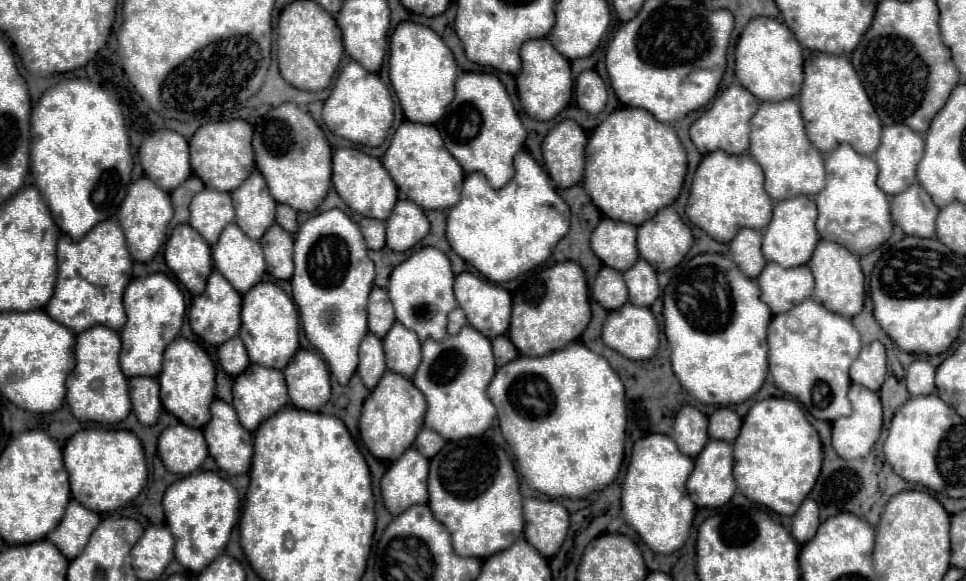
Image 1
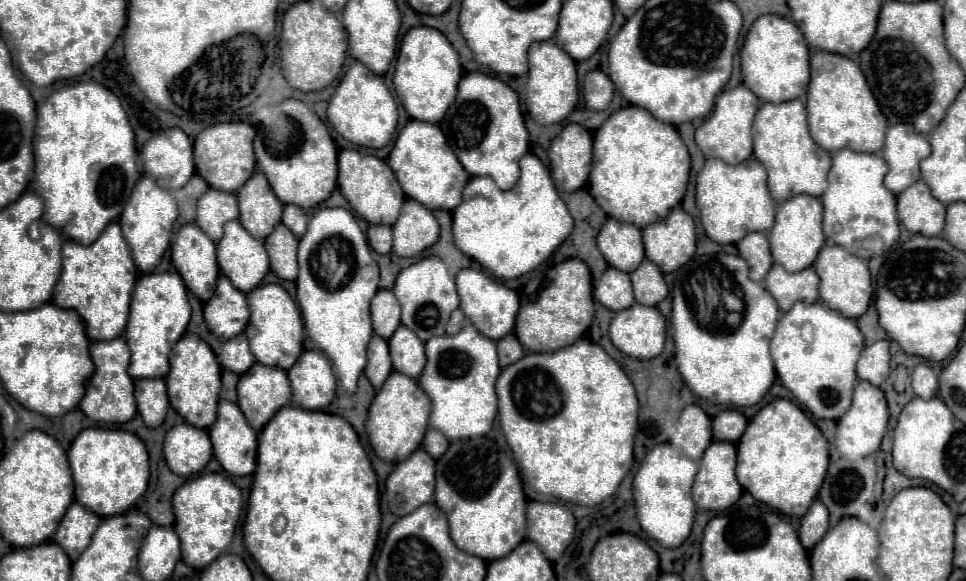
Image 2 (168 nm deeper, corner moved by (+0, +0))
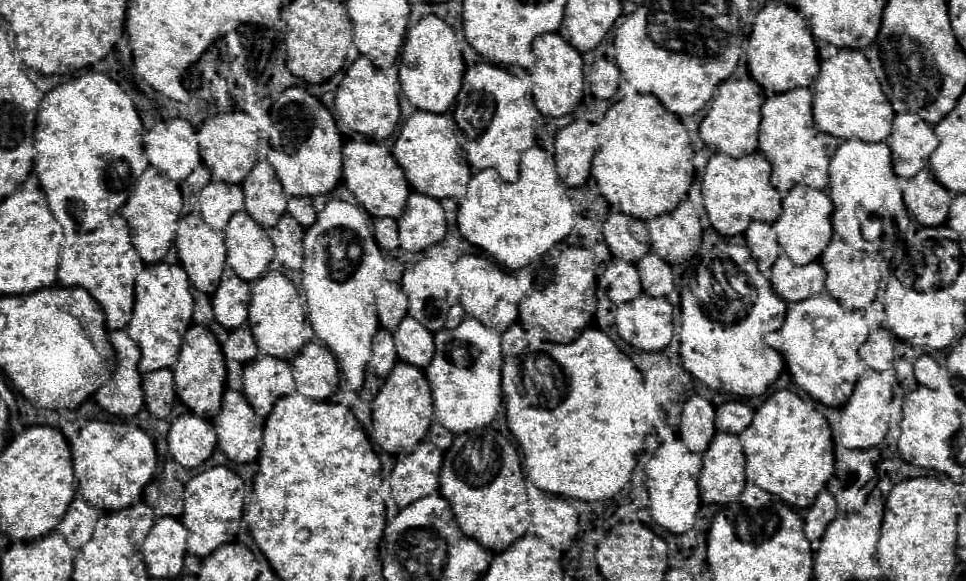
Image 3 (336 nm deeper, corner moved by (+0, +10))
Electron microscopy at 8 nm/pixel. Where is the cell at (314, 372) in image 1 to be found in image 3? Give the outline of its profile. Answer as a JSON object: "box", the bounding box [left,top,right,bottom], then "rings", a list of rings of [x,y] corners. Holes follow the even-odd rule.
{"box":[291,343,337,399],"rings":[[[307,343],[291,363],[295,391],[309,399],[323,399],[337,385],[337,367],[333,353],[317,343]]]}

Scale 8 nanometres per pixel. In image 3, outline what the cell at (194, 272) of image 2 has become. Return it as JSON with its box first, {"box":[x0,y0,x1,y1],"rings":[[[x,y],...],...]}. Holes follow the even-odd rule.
{"box":[175,213,225,295],"rings":[[[189,213],[181,219],[181,225],[177,225],[175,245],[177,245],[181,265],[187,273],[187,277],[191,279],[191,283],[201,293],[213,295],[215,285],[225,269],[225,243],[223,243],[223,239],[213,229],[209,229],[209,225],[205,225],[205,221],[199,213]]]}

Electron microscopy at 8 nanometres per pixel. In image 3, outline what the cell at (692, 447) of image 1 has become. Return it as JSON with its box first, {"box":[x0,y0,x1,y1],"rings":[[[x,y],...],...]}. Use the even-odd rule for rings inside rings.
{"box":[679,395,715,453],"rings":[[[691,395],[679,415],[679,433],[685,447],[693,453],[703,453],[715,435],[715,407],[701,395]]]}

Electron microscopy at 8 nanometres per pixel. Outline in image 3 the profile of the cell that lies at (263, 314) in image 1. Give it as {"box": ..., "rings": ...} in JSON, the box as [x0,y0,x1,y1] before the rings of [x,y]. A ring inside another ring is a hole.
{"box":[247,273,305,363],"rings":[[[269,273],[253,285],[247,319],[249,319],[249,331],[253,333],[253,339],[261,353],[289,363],[297,355],[297,351],[303,347],[301,335],[303,335],[305,327],[303,327],[301,299],[299,299],[295,287],[291,285],[291,281],[279,273]]]}

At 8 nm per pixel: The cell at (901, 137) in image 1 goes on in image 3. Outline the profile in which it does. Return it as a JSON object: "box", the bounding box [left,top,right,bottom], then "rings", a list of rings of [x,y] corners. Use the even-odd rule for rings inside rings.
{"box":[887,113,939,179],"rings":[[[915,113],[895,115],[887,145],[893,153],[893,169],[897,177],[911,179],[927,163],[927,157],[937,149],[939,139],[933,129]]]}

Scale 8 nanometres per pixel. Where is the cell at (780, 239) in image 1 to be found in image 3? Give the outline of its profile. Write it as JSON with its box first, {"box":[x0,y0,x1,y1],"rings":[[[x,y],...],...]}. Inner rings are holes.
{"box":[773,185,833,265],"rings":[[[795,185],[793,189],[789,189],[781,209],[781,217],[773,223],[773,231],[777,235],[777,243],[781,245],[781,253],[785,253],[785,257],[789,257],[797,265],[805,265],[817,259],[829,235],[833,233],[831,213],[833,213],[833,203],[827,191],[813,189],[807,185]]]}

